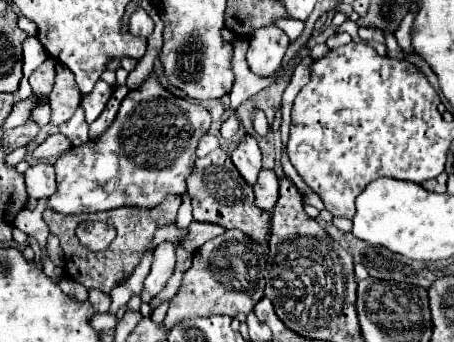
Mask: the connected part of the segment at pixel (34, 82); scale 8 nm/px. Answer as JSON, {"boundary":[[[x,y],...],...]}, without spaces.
{"boundary":[[[49,58],[49,60],[45,60],[45,62],[29,76],[29,84],[31,84],[31,88],[33,88],[33,94],[43,94],[43,96],[47,96],[47,94],[51,92],[53,78],[55,78],[55,60]]]}

